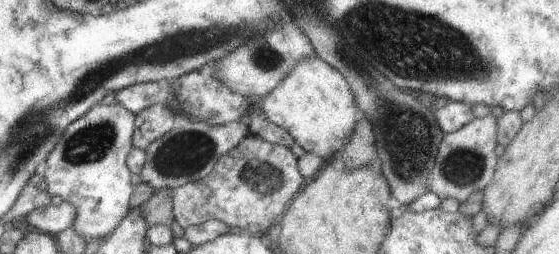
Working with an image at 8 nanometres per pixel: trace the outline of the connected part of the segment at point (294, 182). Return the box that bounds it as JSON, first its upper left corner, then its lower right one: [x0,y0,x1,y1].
[162,134,306,235]

